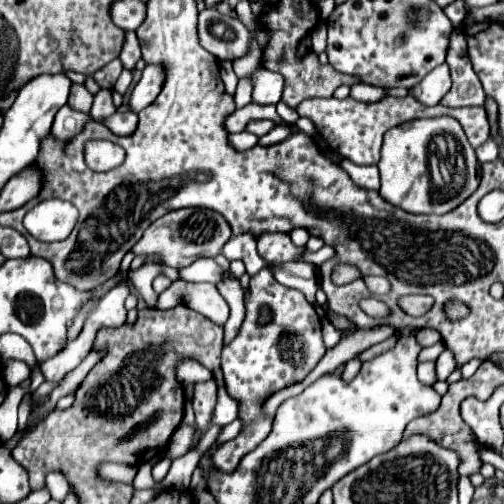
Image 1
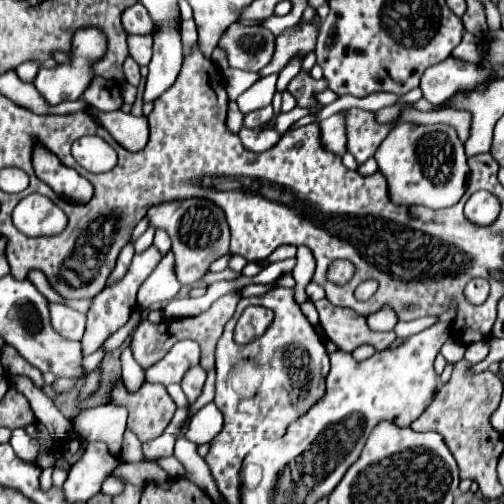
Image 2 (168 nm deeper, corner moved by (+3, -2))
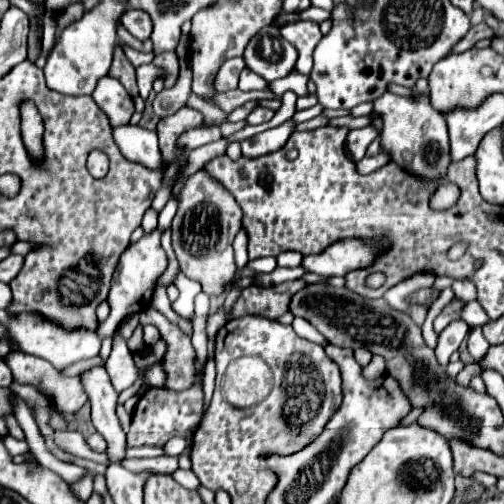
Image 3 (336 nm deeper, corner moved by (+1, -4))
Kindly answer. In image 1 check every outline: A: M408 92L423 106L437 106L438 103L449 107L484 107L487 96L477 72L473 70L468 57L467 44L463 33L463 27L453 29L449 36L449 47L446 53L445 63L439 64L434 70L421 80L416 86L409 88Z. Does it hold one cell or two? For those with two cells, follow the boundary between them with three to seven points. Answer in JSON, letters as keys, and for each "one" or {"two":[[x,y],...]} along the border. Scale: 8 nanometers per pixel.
{"A":{"two":[[445,62],[450,73],[450,87],[439,103]]}}

